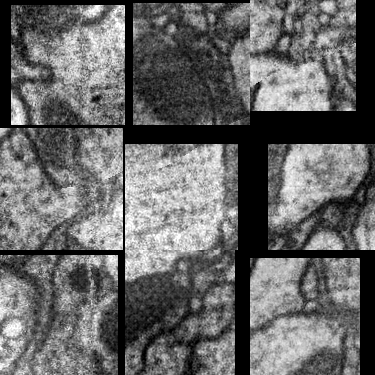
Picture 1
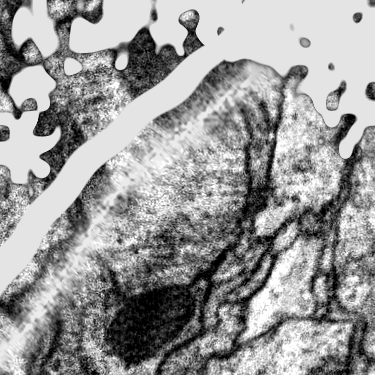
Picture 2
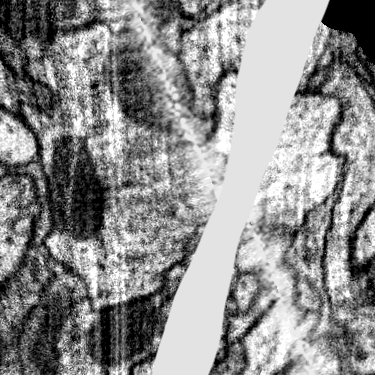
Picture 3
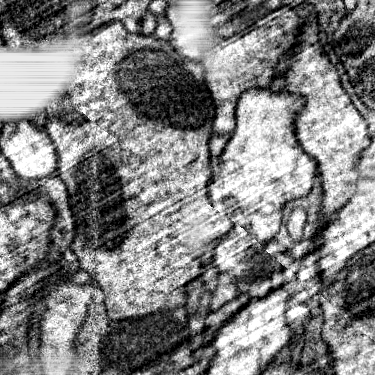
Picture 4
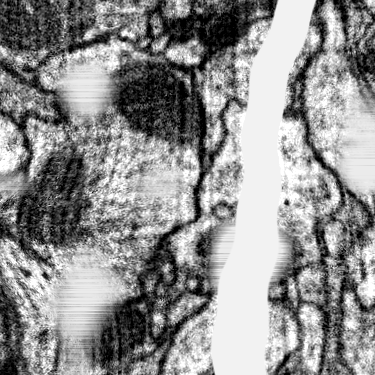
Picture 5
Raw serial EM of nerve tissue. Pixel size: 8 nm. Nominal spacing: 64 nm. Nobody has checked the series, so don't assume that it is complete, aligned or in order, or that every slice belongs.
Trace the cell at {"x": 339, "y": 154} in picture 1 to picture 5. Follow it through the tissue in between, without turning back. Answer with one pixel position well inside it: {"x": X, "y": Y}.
{"x": 287, "y": 180}

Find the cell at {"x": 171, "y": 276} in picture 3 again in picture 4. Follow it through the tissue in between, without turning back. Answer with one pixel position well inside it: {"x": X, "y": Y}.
{"x": 196, "y": 288}

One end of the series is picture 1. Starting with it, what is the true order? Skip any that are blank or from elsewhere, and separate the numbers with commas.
1, 2, 3, 4, 5

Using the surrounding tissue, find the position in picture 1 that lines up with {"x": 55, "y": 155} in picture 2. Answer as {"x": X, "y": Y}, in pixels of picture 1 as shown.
{"x": 57, "y": 168}

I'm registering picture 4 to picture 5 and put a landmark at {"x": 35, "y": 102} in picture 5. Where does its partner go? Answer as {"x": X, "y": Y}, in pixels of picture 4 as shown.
{"x": 62, "y": 115}

